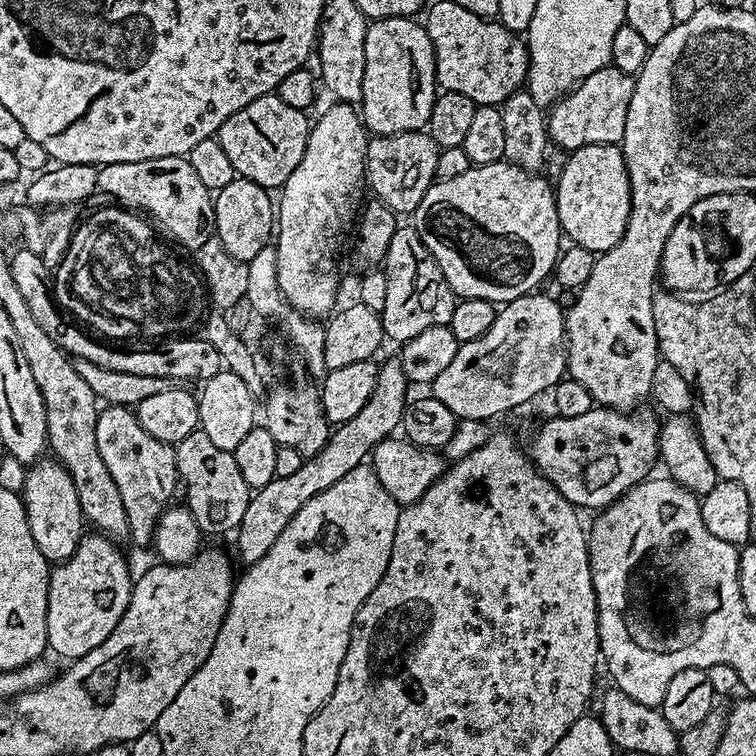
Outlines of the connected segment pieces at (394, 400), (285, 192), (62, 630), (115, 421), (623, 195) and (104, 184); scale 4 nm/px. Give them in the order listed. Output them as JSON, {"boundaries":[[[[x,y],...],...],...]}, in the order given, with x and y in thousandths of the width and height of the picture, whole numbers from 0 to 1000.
{"boundaries":[[[[519,471],[508,481],[505,479],[489,529],[468,553],[448,562],[435,575],[434,589],[421,601],[406,604],[390,627],[382,627],[378,632],[365,628],[356,640],[335,649],[331,669],[325,669],[325,680],[320,680],[317,697],[310,705],[319,747],[327,749],[345,741],[352,728],[368,717],[368,706],[378,701],[384,685],[389,685],[389,680],[394,680],[394,675],[399,675],[399,669],[405,669],[415,653],[426,653],[426,648],[458,632],[463,622],[478,618],[500,587],[515,581],[522,573],[520,570],[530,565],[540,533],[540,513],[542,515],[542,504],[536,497],[528,475]]],[[[439,135],[419,159],[417,155],[415,163],[407,171],[405,204],[399,204],[399,214],[389,220],[389,230],[384,230],[374,249],[369,250],[368,279],[362,286],[366,381],[376,401],[393,410],[398,418],[429,421],[446,406],[444,385],[450,381],[450,360],[444,356],[444,332],[450,328],[455,300],[464,291],[467,295],[466,269],[484,254],[481,210],[488,184],[475,147],[467,139]]],[[[116,706],[107,713],[104,722],[93,733],[93,738],[78,742],[67,753],[63,763],[63,857],[77,866],[86,868],[86,874],[94,876],[119,865],[124,854],[135,854],[146,839],[151,839],[151,828],[161,817],[167,802],[175,790],[177,757],[169,753],[164,735],[157,730],[152,718],[144,717],[131,706]]],[[[134,538],[124,574],[130,578],[130,601],[135,601],[135,611],[146,622],[146,632],[151,632],[151,643],[156,643],[167,673],[169,714],[185,725],[197,724],[212,681],[229,665],[228,655],[235,651],[233,594],[220,585],[209,585],[209,579],[198,579],[173,538]]],[[[782,190],[761,197],[757,206],[746,217],[741,228],[741,239],[734,239],[735,276],[741,290],[741,304],[751,312],[763,328],[774,328],[790,336],[817,325],[823,310],[828,304],[828,294],[836,276],[836,253],[833,235],[825,213],[825,198],[820,190]]],[[[226,206],[198,209],[193,214],[139,217],[143,218],[130,226],[131,253],[139,254],[148,263],[144,266],[200,288],[205,300],[224,319],[234,317],[241,327],[258,331],[283,310],[286,272],[282,255],[272,246],[267,246],[262,230],[257,230],[257,220],[251,220],[247,209]]]]}

